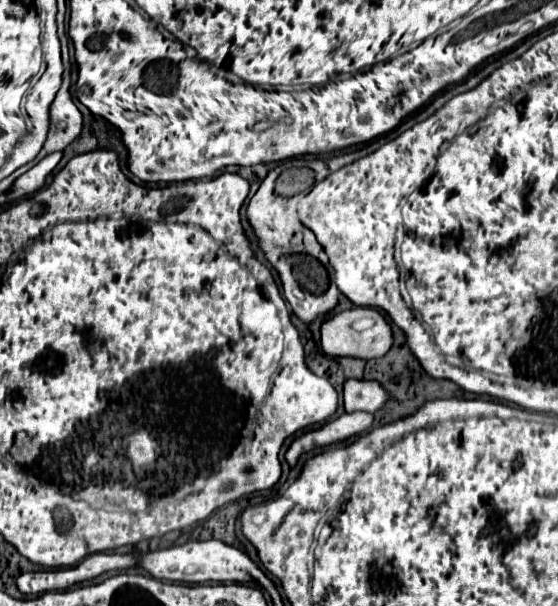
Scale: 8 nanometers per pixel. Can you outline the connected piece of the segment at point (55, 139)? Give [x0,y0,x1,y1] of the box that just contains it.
[20,81,82,173]

